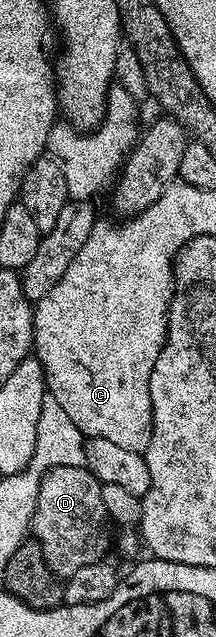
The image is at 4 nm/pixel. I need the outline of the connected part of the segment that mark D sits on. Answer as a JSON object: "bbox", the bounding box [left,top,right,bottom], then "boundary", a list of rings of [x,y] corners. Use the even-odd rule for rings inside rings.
{"bbox":[30,466,106,578],"boundary":[[[56,466],[40,482],[30,532],[43,551],[44,562],[59,578],[76,574],[80,566],[103,559],[106,552],[106,524],[101,482],[84,466]]]}

